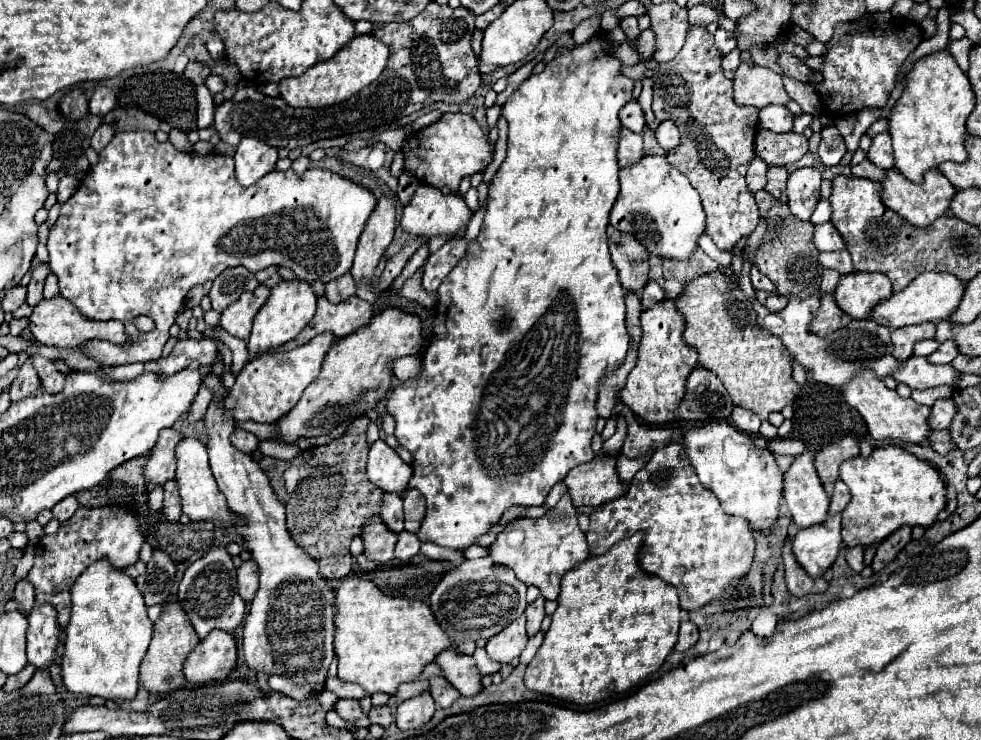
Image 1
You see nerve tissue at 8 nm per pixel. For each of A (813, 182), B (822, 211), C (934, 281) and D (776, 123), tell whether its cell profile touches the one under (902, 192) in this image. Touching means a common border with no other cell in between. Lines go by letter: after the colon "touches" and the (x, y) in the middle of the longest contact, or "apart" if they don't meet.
A: apart
B: apart
C: apart
D: apart

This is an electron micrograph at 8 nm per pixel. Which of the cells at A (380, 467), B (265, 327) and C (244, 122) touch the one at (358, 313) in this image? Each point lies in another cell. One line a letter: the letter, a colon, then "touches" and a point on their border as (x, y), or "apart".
A: apart
B: touches (304, 326)
C: apart

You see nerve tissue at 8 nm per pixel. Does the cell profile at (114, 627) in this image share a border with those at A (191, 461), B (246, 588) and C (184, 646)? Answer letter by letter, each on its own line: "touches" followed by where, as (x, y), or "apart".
A: apart
B: apart
C: touches (145, 653)

